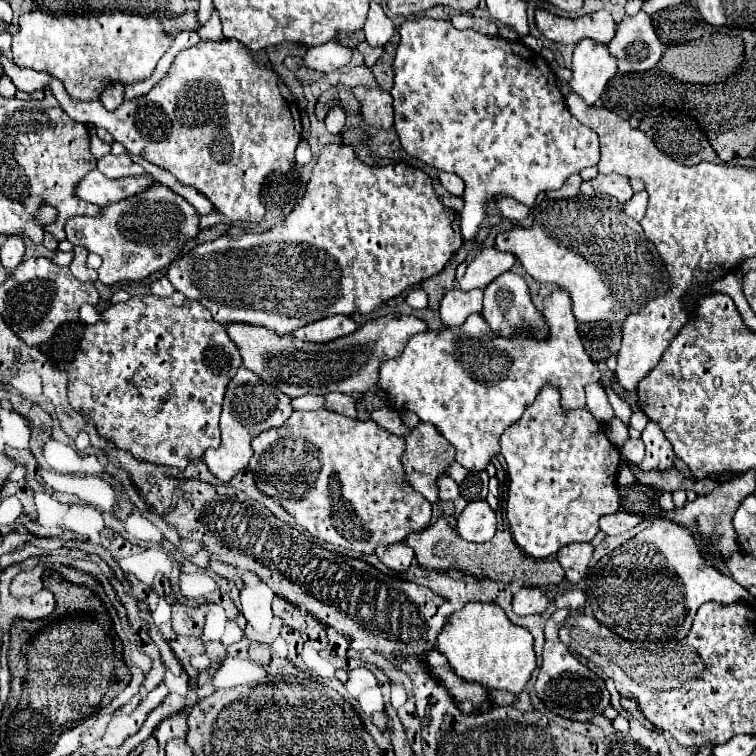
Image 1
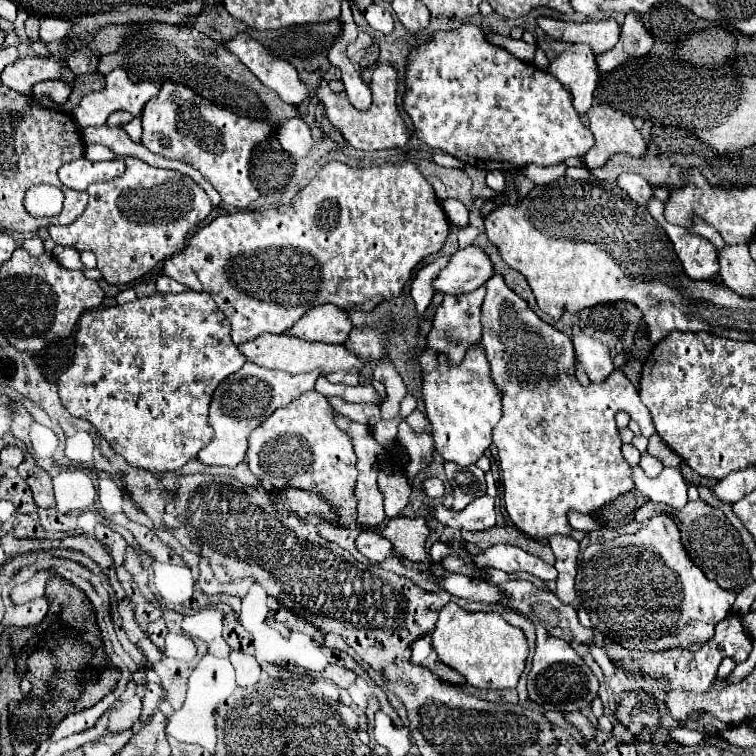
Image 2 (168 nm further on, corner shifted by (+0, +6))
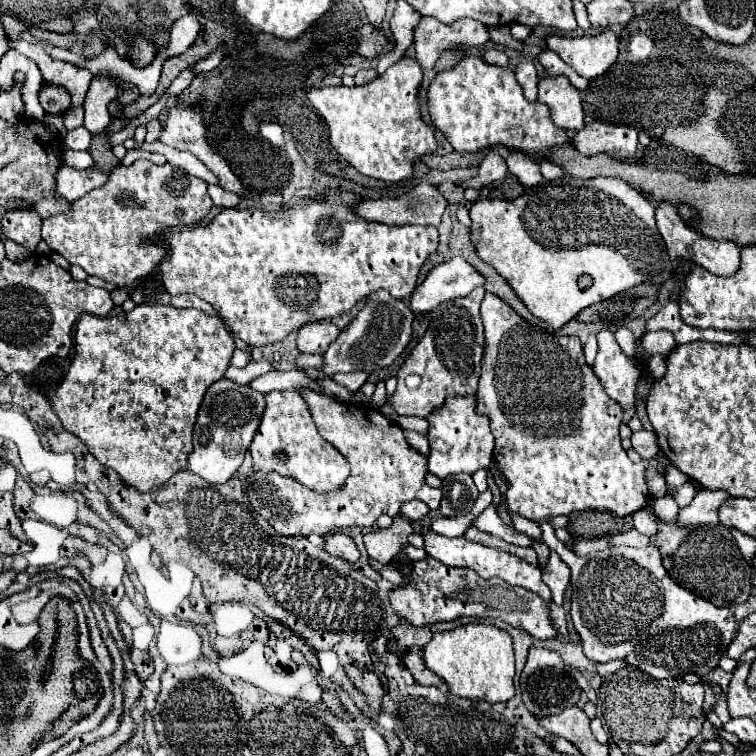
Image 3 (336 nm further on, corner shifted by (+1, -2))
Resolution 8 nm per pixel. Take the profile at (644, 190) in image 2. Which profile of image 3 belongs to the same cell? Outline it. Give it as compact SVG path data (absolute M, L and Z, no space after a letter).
M658 204L656 206L656 226L668 246L668 254L674 262L674 266L678 264L678 258L686 258L702 268L706 268L708 272L716 274L716 276L732 276L734 272L738 272L740 268L740 248L734 242L728 240L712 240L706 238L690 228L684 226L684 222L678 218L678 212L672 204Z

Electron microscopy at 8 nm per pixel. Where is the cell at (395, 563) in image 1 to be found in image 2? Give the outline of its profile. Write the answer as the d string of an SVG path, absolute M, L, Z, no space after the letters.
M361 530L355 538L355 546L371 562L381 562L385 556L391 554L391 544L387 544L387 540L383 540L383 536L373 530Z

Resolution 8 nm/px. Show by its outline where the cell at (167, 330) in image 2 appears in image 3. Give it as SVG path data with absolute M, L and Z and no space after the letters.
M140 304L136 306L132 312L118 312L118 314L108 314L104 318L98 318L94 314L82 314L76 322L76 332L74 332L74 360L70 364L70 370L64 378L64 382L58 386L58 390L54 392L52 398L52 408L58 414L58 418L62 420L62 426L76 434L90 450L90 454L102 462L104 466L112 468L114 472L118 472L122 476L122 480L134 488L138 488L140 492L148 492L154 486L160 486L164 482L168 482L178 470L186 468L186 460L188 454L192 452L192 428L196 424L198 418L198 408L202 404L202 396L206 394L206 388L210 388L210 384L214 384L214 380L224 378L226 370L230 368L230 360L232 360L232 352L234 352L234 340L224 324L224 320L220 316L210 316L208 312L198 312L194 308L174 308L174 306L164 306L164 304Z

